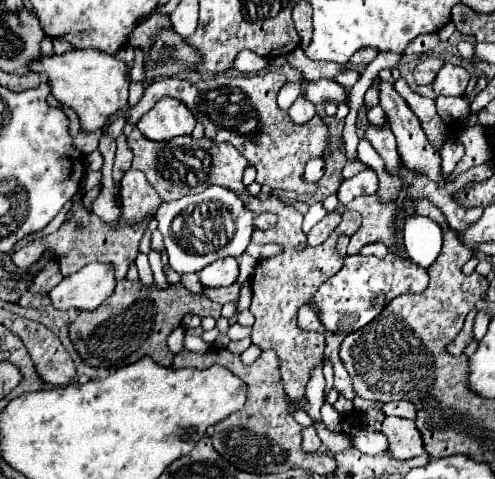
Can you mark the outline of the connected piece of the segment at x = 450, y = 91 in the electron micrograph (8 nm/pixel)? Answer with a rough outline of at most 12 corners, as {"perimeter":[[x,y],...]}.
{"perimeter":[[445,63],[433,81],[437,95],[459,97],[469,71]]}

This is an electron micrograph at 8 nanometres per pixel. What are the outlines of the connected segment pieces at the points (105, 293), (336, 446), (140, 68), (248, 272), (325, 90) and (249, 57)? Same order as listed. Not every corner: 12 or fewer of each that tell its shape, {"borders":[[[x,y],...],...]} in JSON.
{"borders":[[[89,263],[51,289],[59,311],[97,309],[113,265]],[[313,423],[329,451],[351,449],[347,433],[331,433],[323,423]],[[137,51],[137,59],[131,70],[131,80],[142,81],[145,77],[144,61],[141,51]],[[247,253],[241,255],[239,283],[247,283],[255,273],[255,261]],[[333,79],[307,83],[307,101],[343,101],[345,89]],[[243,51],[233,63],[239,73],[257,73],[269,59]]]}

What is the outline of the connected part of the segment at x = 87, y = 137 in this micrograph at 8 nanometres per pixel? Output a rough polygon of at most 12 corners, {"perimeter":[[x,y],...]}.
{"perimeter":[[101,131],[79,133],[73,139],[75,149],[89,155],[97,149]]}

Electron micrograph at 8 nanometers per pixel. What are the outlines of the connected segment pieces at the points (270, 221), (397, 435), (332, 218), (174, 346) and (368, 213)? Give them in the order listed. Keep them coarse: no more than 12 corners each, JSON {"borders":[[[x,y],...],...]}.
{"borders":[[[273,213],[255,217],[255,227],[261,231],[271,229],[277,223]],[[385,417],[383,435],[393,459],[423,455],[411,419]],[[339,211],[329,213],[307,233],[309,245],[321,245],[339,225]],[[183,327],[173,329],[167,345],[173,353],[183,351]],[[377,195],[357,197],[347,209],[363,215],[359,231],[351,237],[347,255],[363,245],[391,247],[395,205],[379,203]]]}

